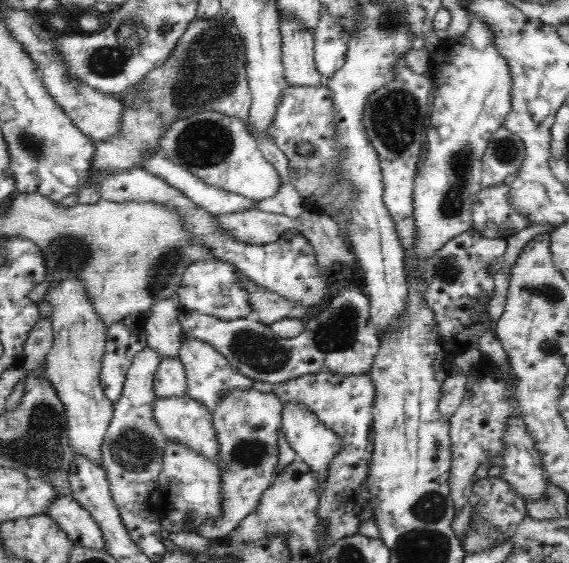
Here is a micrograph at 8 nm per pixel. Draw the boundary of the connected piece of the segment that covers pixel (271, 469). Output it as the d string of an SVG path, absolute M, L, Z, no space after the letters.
M248 388L248 391L234 389L230 393L224 393L224 397L218 401L216 413L213 413L213 427L220 445L220 451L218 451L220 462L218 462L218 465L220 467L220 482L222 482L220 496L223 515L218 519L206 521L198 529L199 535L209 539L226 538L244 518L256 511L262 494L274 481L275 467L279 462L278 433L282 430L282 416L283 404L273 392L260 393L253 388Z

